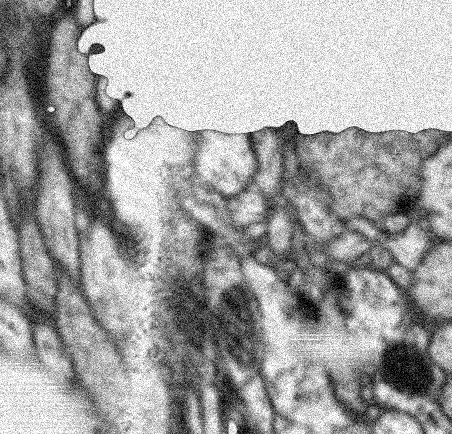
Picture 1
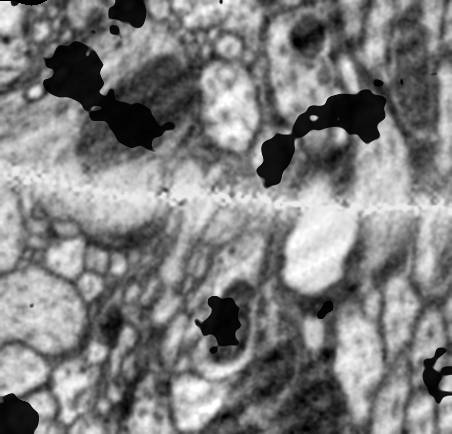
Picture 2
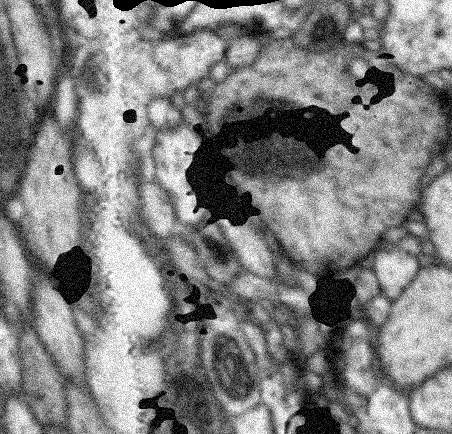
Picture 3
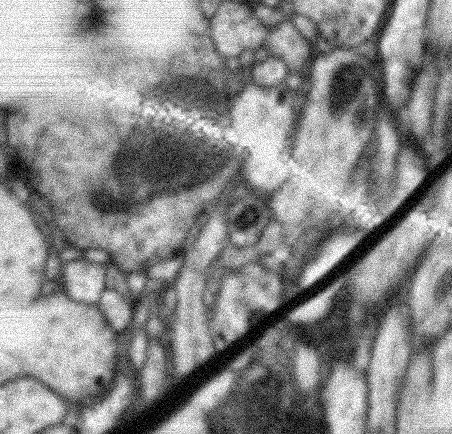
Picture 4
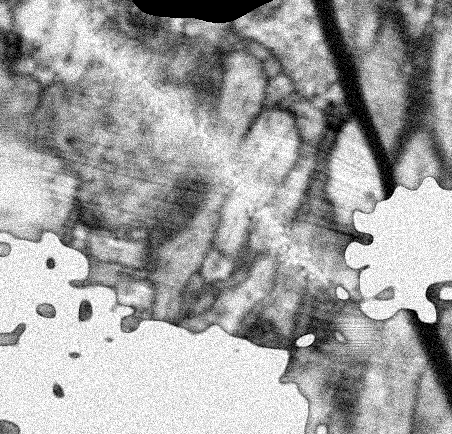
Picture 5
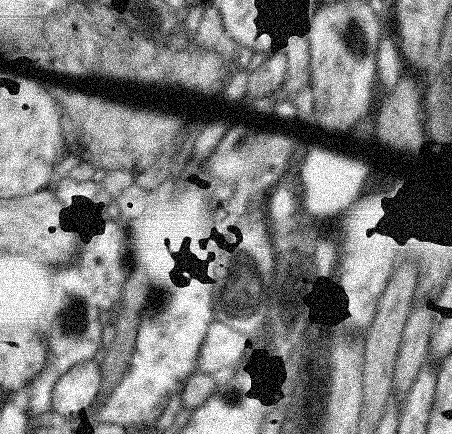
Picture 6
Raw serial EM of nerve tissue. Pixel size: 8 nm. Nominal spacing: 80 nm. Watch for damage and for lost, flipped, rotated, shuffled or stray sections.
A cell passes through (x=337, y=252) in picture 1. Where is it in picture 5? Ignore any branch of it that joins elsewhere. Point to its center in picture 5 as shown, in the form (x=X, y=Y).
(x=105, y=249)

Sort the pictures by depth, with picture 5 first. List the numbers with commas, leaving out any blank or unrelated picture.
5, 1, 6, 3, 2, 4

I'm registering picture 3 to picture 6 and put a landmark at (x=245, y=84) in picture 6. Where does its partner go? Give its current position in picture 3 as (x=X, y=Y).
(x=187, y=122)

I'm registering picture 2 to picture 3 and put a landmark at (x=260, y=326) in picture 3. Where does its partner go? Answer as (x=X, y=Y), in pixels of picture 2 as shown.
(x=200, y=283)

